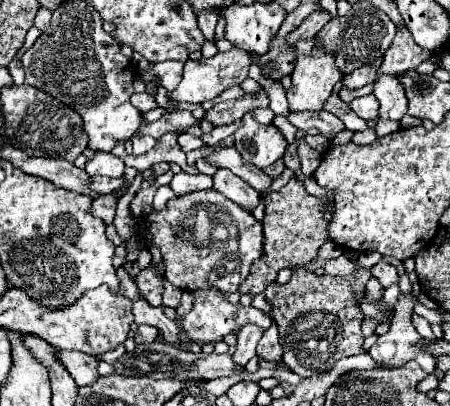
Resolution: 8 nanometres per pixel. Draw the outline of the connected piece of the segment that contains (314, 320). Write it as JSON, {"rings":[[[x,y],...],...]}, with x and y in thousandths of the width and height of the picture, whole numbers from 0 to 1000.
{"rings":[[[793,631],[784,638],[793,660],[787,680],[707,680],[680,660],[649,660],[649,680],[636,700],[600,700],[587,714],[591,744],[604,754],[600,778],[618,798],[622,847],[631,857],[627,887],[671,931],[729,916],[756,882],[804,872],[809,828],[800,813],[804,768],[796,759],[796,736],[809,727],[827,677],[822,665],[798,650]]]}

